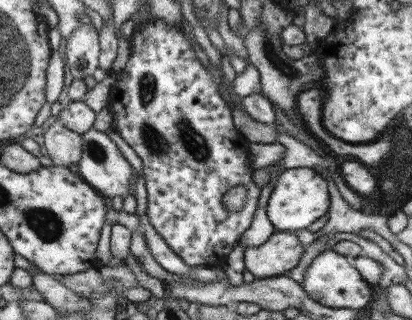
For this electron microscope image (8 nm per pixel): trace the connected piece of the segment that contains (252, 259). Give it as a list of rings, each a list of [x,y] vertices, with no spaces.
[[[274,232],[264,244],[245,248],[245,268],[256,279],[287,274],[300,262],[304,248],[294,233]]]

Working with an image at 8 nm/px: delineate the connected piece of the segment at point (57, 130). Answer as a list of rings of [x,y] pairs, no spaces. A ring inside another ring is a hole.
[[[55,121],[43,134],[43,144],[54,165],[69,167],[82,156],[82,135]]]

